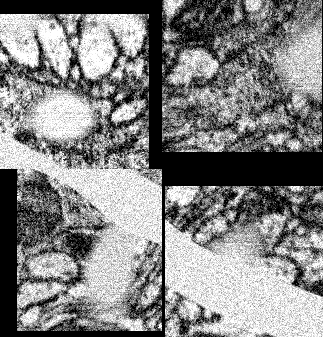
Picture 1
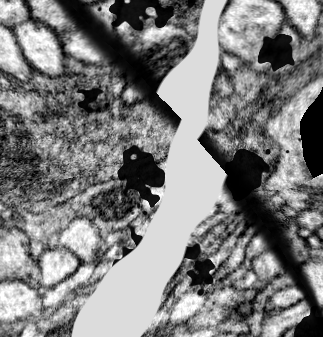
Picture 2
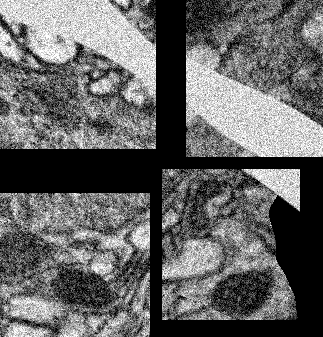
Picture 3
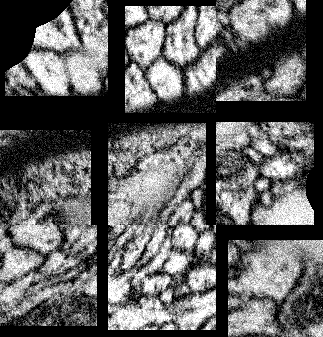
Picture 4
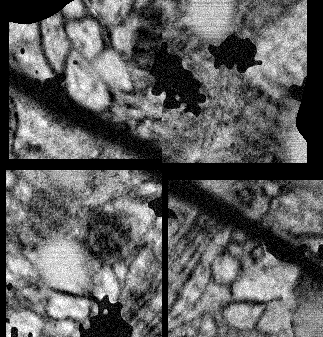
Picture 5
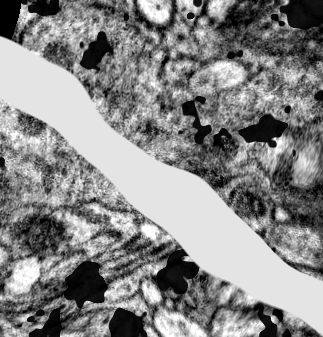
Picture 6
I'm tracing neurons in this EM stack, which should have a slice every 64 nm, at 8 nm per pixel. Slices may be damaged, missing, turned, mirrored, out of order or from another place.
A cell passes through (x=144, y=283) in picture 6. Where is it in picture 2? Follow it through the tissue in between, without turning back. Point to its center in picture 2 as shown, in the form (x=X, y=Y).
(x=268, y=266)

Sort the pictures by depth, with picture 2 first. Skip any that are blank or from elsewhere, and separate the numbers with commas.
2, 4, 1, 3, 5, 6

